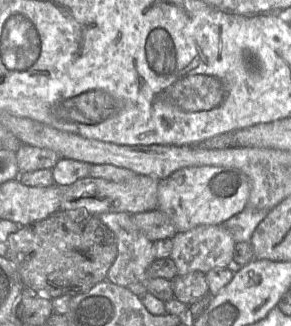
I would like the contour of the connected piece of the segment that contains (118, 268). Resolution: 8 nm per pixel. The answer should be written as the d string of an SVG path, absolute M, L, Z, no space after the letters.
M106 212L98 215L114 233L117 255L108 270L107 280L127 287L146 278L146 271L155 257L154 242L135 225L132 215Z

